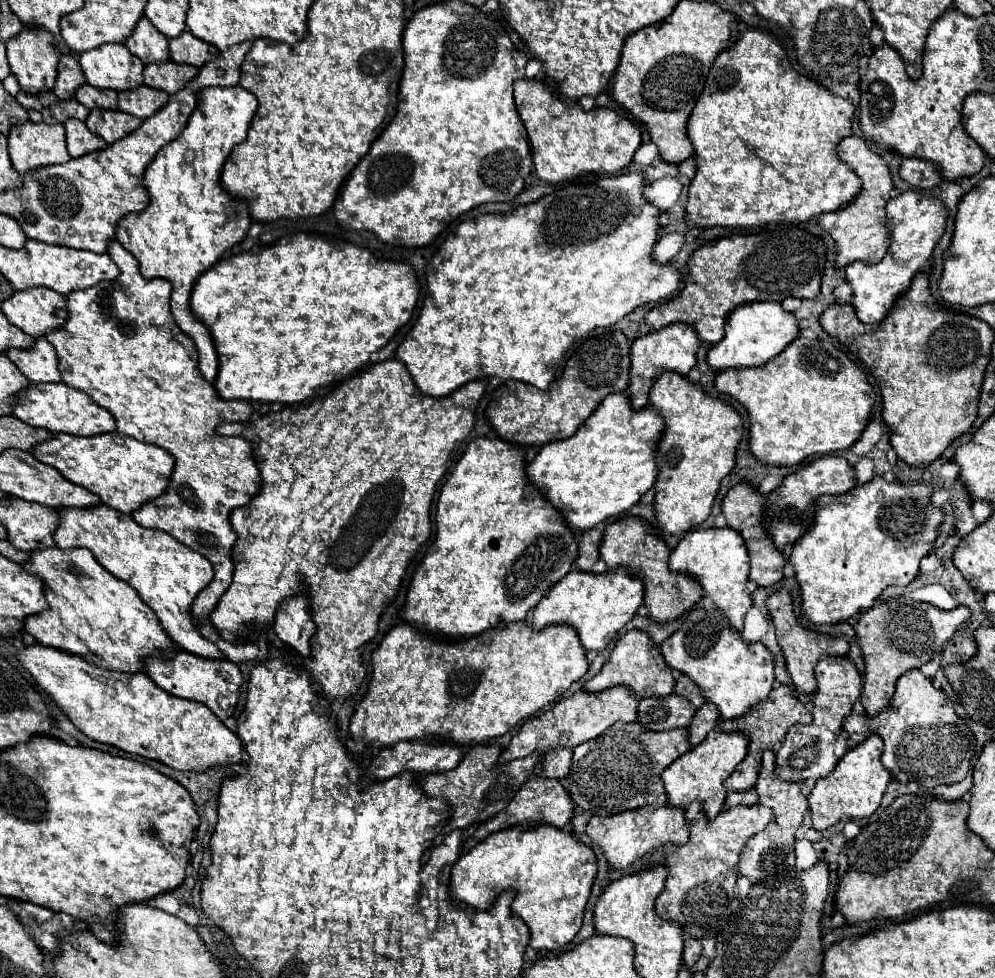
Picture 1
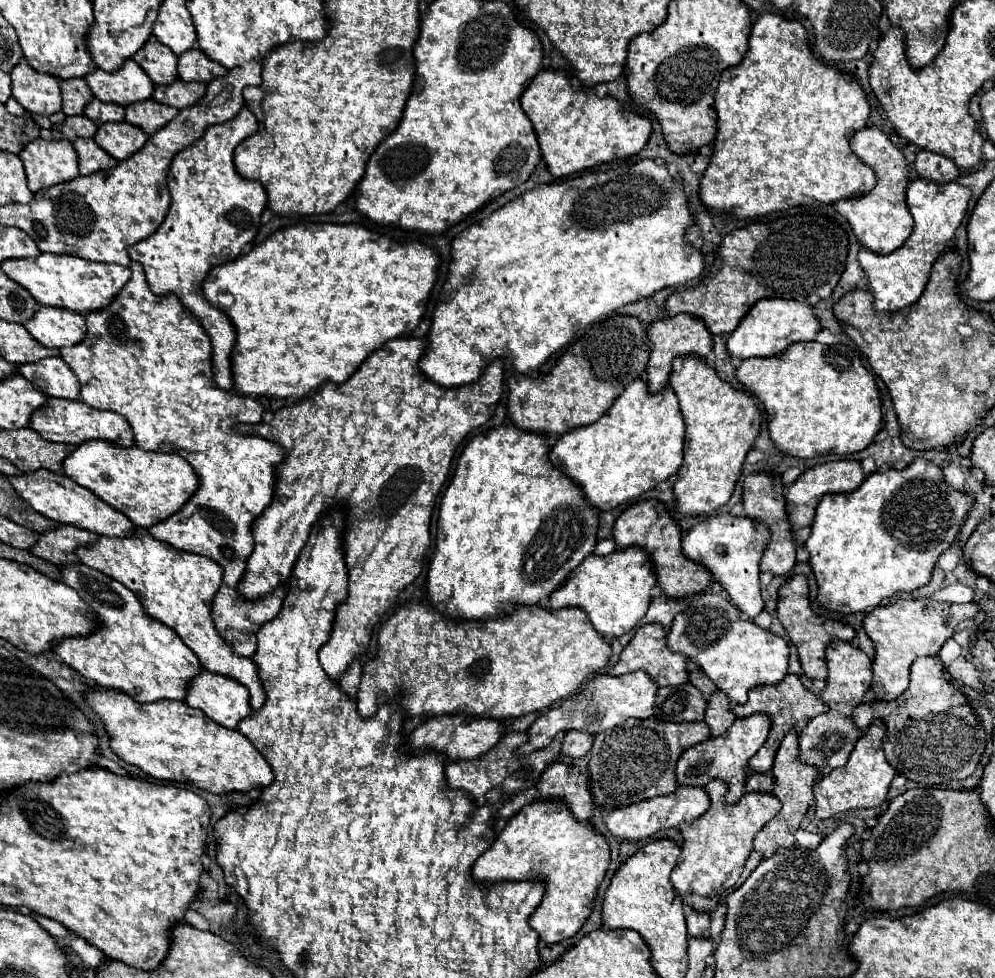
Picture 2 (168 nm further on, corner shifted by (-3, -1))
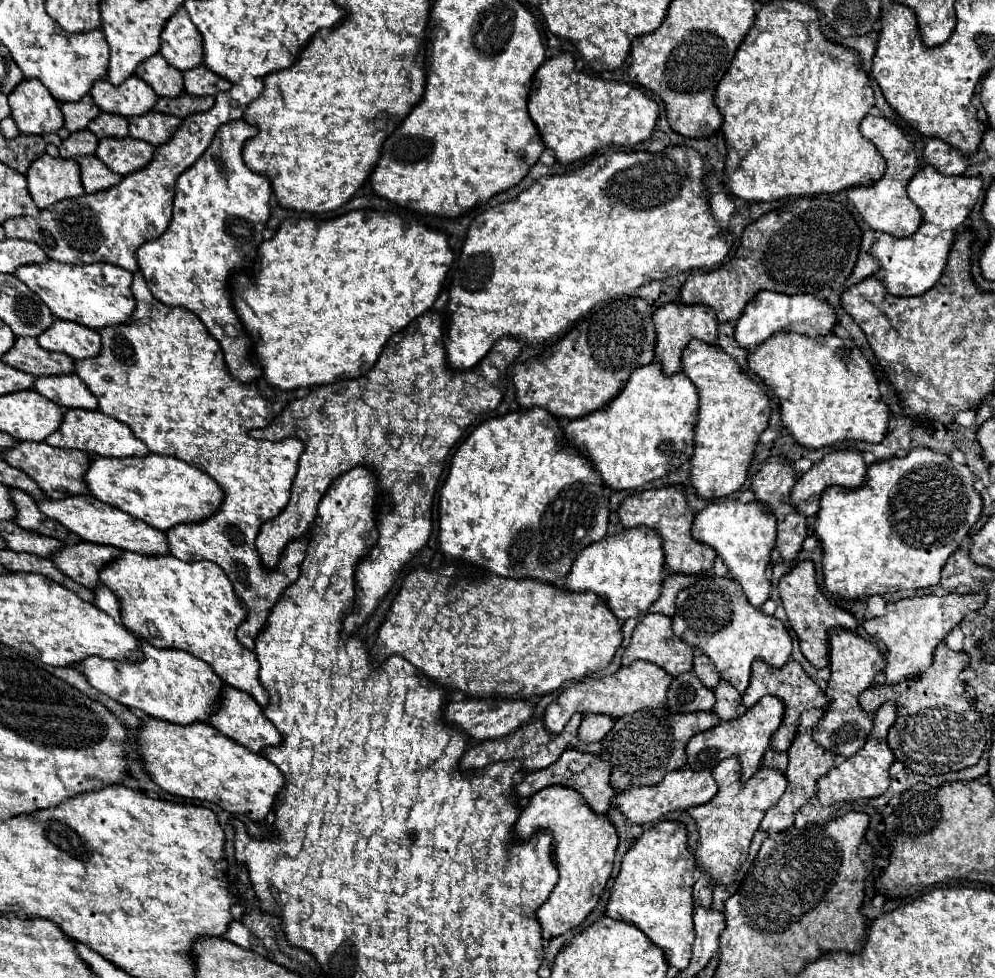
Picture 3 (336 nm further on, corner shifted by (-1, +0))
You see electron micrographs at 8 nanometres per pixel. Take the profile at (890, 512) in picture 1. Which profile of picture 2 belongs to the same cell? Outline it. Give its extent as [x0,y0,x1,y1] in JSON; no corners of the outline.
[804,458,972,614]

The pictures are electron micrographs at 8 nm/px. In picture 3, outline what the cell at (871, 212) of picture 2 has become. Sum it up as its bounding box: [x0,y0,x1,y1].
[848,115,922,237]

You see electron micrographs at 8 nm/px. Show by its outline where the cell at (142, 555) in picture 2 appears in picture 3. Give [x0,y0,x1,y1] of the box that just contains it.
[100,553,268,707]

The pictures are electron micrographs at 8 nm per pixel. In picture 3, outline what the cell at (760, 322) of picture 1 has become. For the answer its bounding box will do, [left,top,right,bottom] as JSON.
[736,291,836,351]

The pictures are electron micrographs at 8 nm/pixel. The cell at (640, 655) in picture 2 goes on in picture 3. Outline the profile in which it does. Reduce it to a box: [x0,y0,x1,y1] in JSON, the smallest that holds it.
[622,613,694,677]

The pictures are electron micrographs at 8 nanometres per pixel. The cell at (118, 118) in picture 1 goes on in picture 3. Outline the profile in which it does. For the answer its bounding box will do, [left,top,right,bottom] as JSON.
[96,139,154,177]

